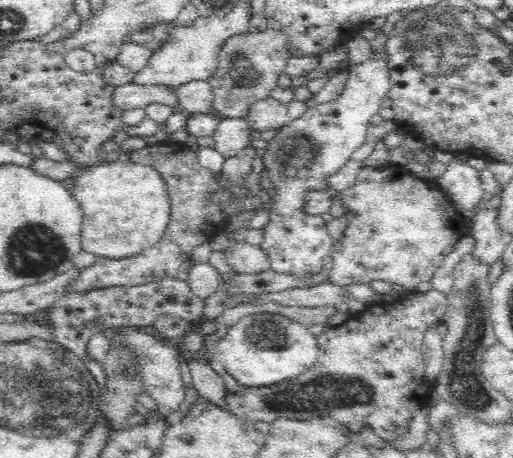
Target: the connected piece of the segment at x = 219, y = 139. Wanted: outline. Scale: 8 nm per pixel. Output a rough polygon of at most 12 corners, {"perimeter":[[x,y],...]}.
{"perimeter":[[246,118],[220,121],[214,149],[225,158],[248,146]]}

